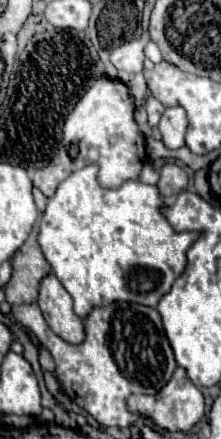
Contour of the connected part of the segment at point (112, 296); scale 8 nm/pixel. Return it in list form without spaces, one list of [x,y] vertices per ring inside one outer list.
[[[85,165],[71,173],[49,199],[47,209],[41,217],[39,245],[45,259],[53,267],[53,273],[61,285],[69,291],[75,303],[75,313],[85,319],[95,307],[111,305],[113,301],[129,301],[137,305],[157,307],[159,299],[171,289],[173,281],[187,267],[187,249],[199,237],[197,231],[177,233],[169,221],[161,215],[163,197],[155,185],[141,181],[125,181],[119,189],[103,189],[97,183],[97,167]]]

